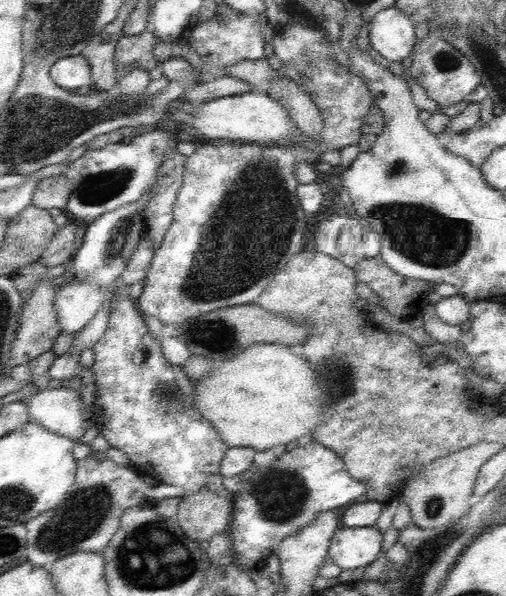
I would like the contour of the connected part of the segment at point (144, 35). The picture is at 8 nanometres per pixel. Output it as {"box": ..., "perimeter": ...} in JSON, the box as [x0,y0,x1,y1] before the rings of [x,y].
{"box":[114,30,160,69],"perimeter":[[[146,30],[138,35],[122,35],[118,39],[114,53],[116,66],[123,69],[125,66],[138,62],[143,54],[152,52],[154,45],[159,41],[160,37]]]}

